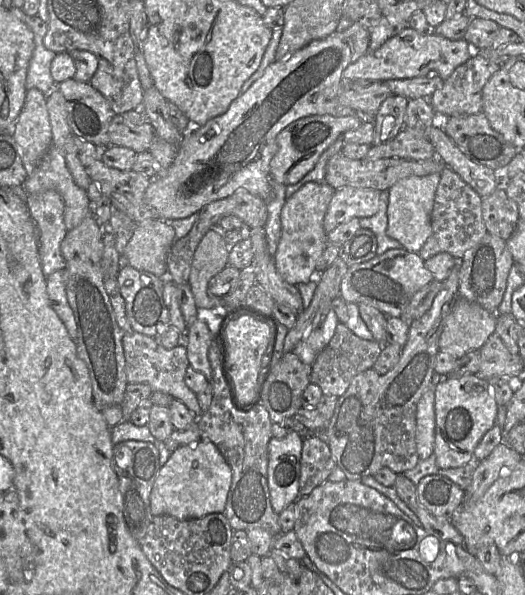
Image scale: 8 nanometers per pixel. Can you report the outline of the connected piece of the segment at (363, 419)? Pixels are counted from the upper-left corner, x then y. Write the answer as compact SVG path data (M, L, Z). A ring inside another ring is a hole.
M458 265L452 270L449 277L444 281L444 288L436 295L431 308L419 319L412 322L409 326L409 337L401 350L401 356L399 362L386 374L379 374L373 368L368 369L360 374L356 375L346 392L338 398L334 414L332 418L328 421L328 424L325 429L325 433L327 435L327 444L331 450L332 456L336 462L336 465L344 472L347 480L354 480L354 481L361 481L366 476L374 476L380 469L382 468L389 468L396 474L404 473L407 470L413 469L420 461L417 446L416 446L416 412L417 412L417 405L423 394L431 389L432 386L432 378L435 371L435 360L438 352L440 351L439 348L439 338L443 331L445 321L449 313L451 312L456 300L458 299L458 287L459 287L459 277L458 277Z

